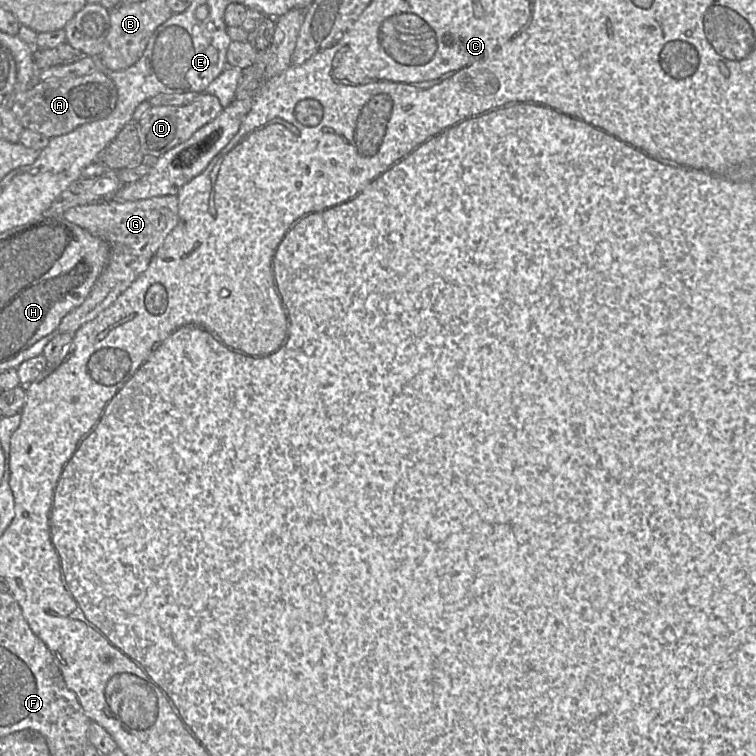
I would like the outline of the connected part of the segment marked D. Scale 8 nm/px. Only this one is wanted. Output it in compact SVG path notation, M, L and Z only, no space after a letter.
M200 93L188 105L151 107L138 121L143 155L160 157L176 145L189 139L199 128L217 117L223 109L218 98L207 93Z

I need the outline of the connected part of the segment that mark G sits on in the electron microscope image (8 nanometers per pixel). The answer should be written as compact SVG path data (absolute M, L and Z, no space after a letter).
M177 195L152 197L139 201L108 201L101 204L76 206L63 215L67 221L89 231L109 246L109 260L84 302L61 321L58 334L75 332L85 323L96 318L142 274L178 222Z

